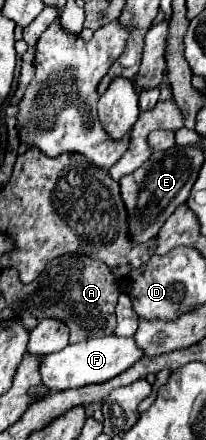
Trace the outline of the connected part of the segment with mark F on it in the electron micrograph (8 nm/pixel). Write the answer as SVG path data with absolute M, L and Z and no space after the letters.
M111 334L103 338L85 340L81 344L69 344L61 352L43 356L39 362L39 374L45 386L49 386L53 392L59 392L59 390L69 390L69 388L81 388L87 384L107 382L113 376L131 368L139 358L143 358L143 350L135 344L133 338L119 338Z

